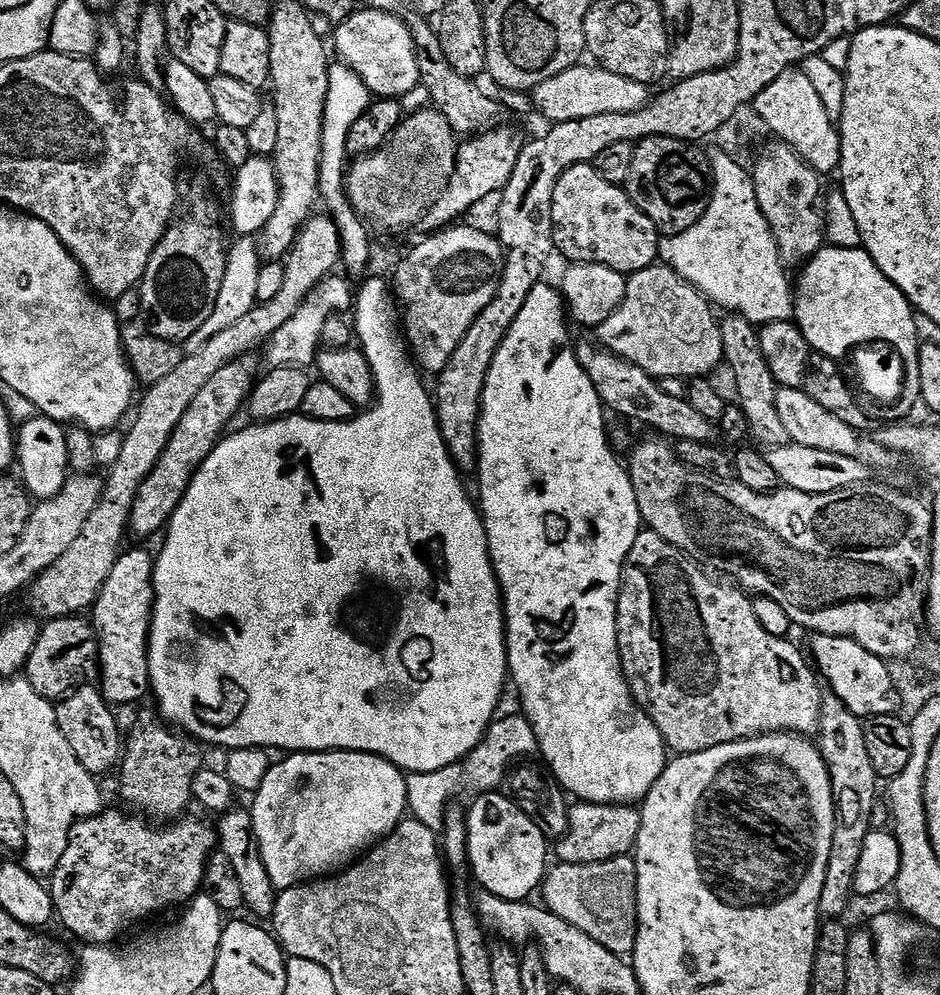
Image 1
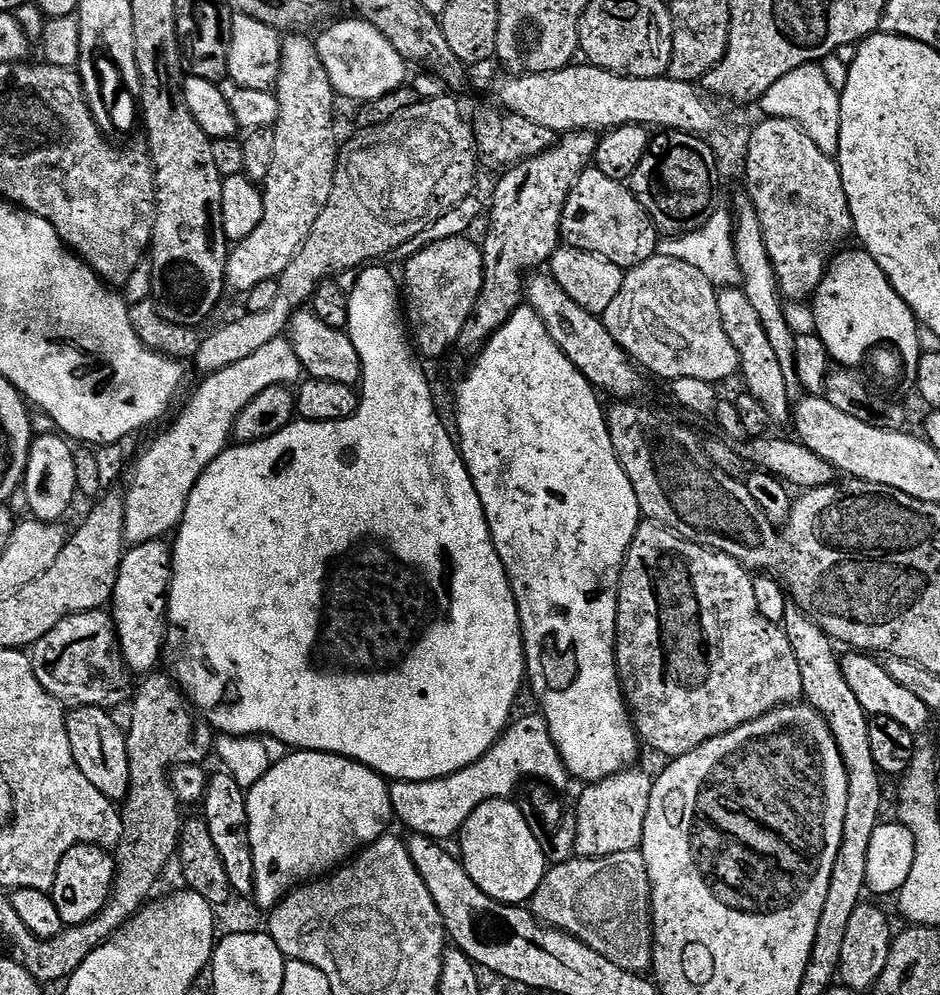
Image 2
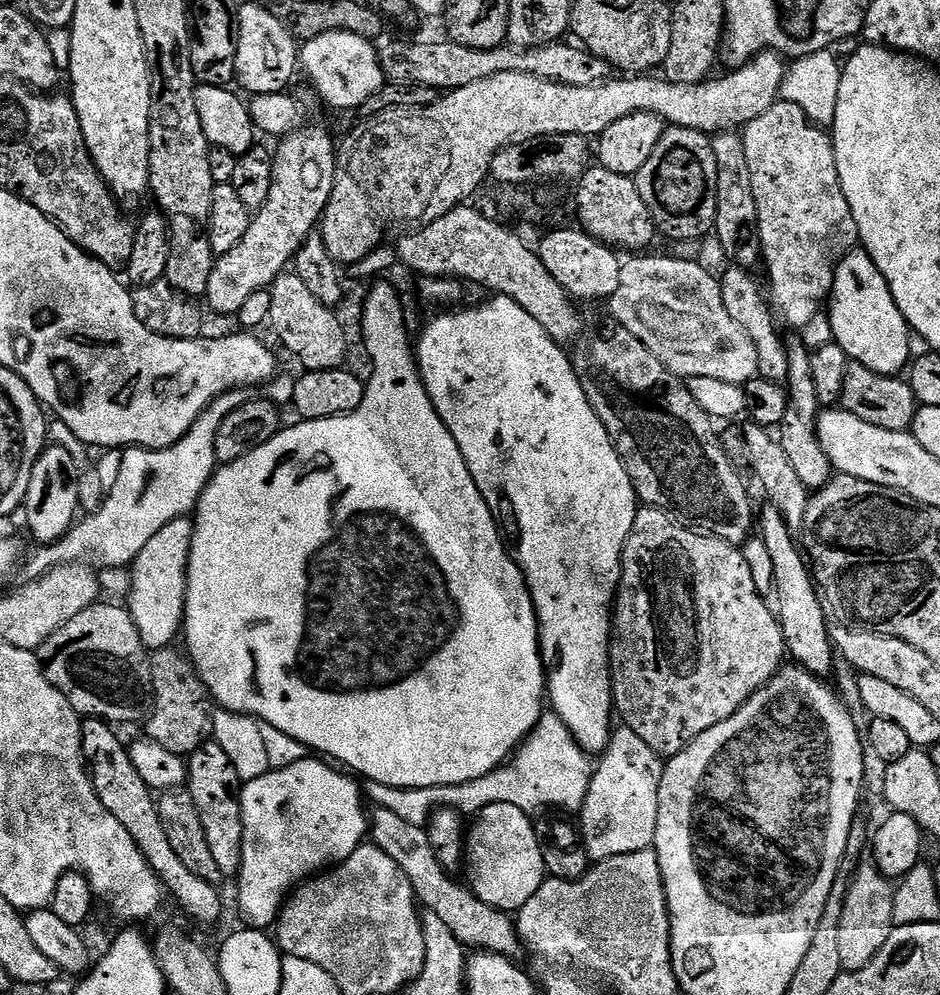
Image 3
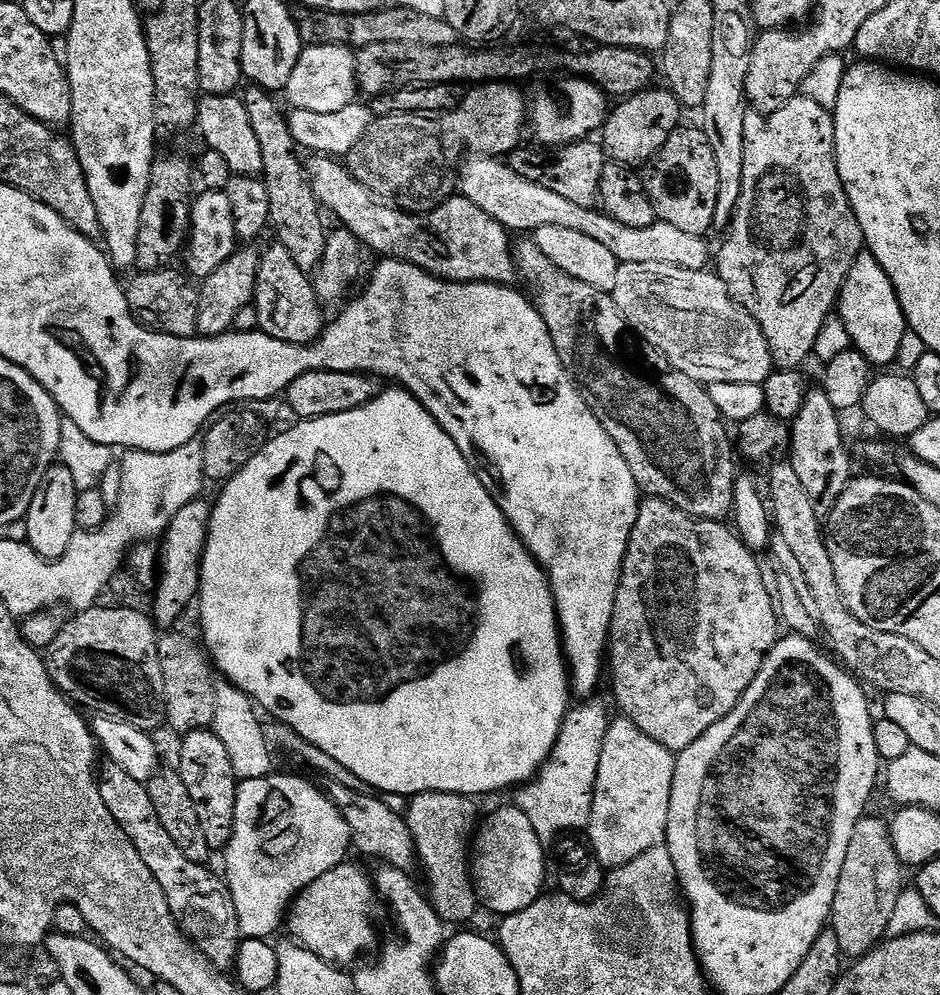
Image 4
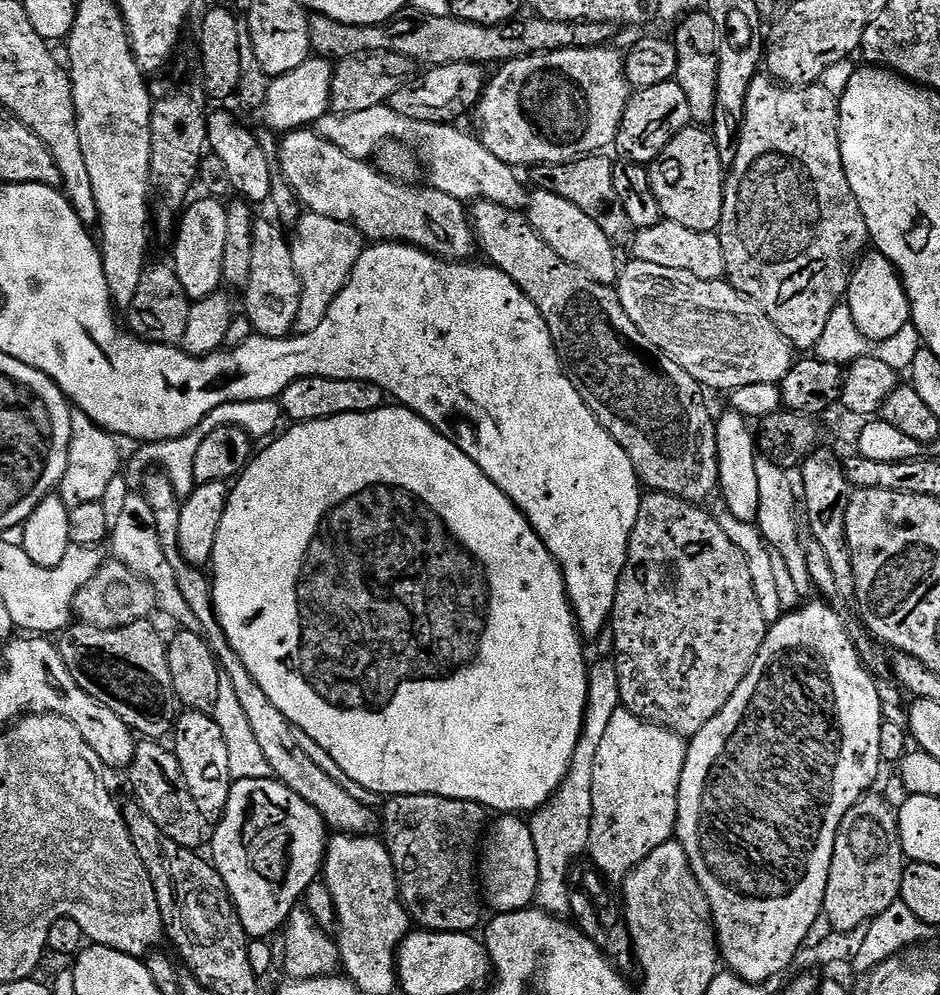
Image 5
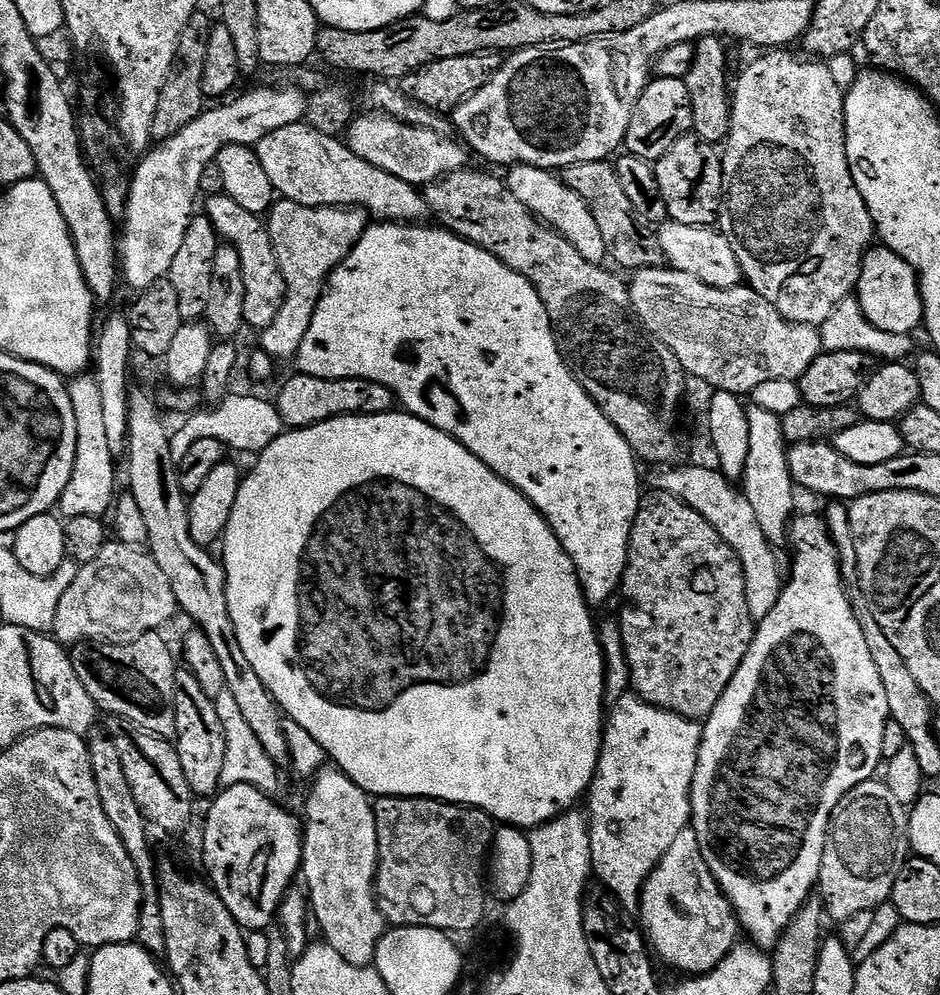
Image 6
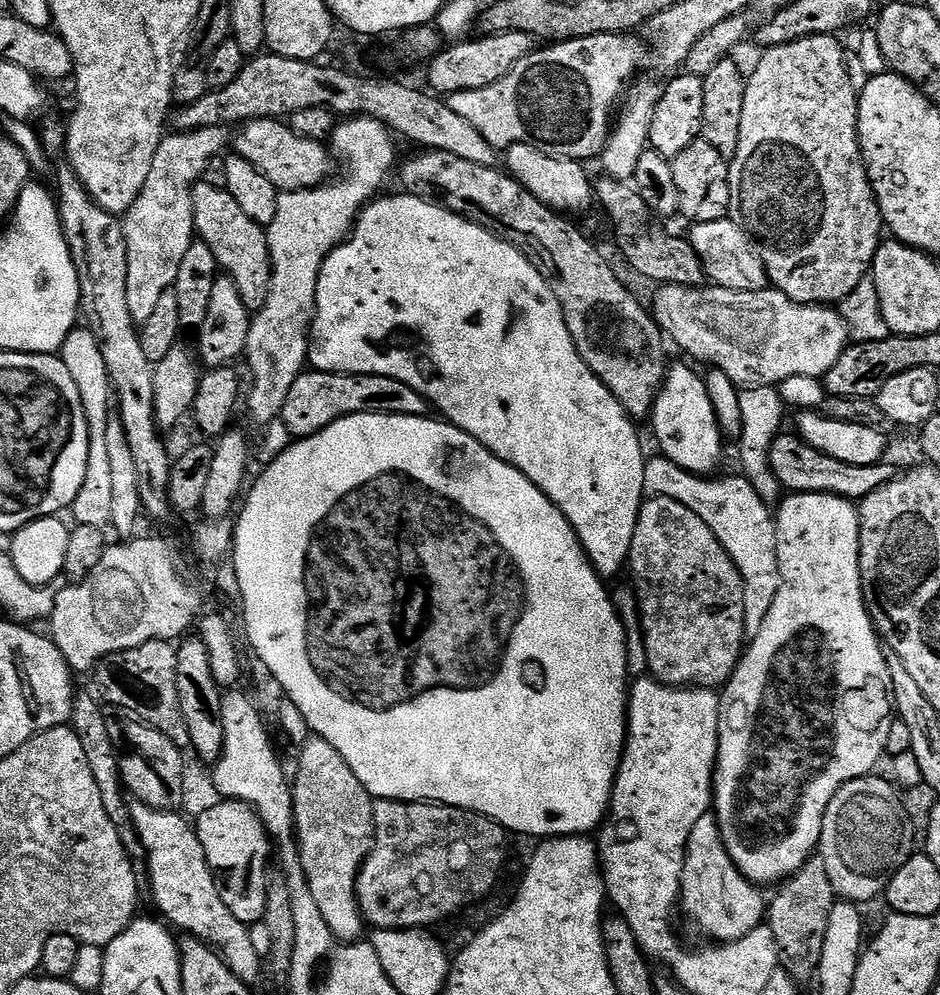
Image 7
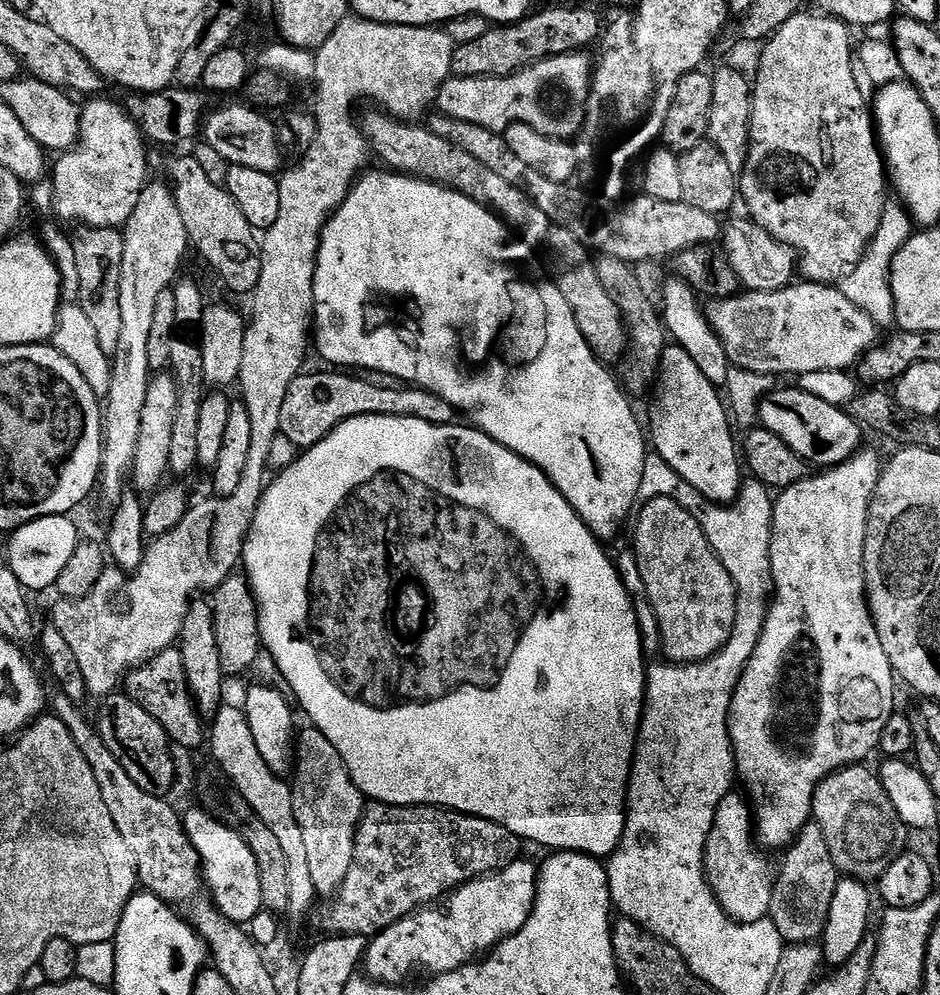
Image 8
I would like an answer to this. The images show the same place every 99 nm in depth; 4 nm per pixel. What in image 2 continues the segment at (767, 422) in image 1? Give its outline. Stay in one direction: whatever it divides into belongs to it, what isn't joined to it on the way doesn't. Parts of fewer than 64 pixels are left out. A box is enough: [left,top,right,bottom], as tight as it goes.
[718,287,794,424]

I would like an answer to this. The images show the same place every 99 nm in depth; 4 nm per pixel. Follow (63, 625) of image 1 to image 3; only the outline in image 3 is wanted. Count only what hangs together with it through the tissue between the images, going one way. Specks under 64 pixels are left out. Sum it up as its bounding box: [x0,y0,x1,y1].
[38,602,154,726]

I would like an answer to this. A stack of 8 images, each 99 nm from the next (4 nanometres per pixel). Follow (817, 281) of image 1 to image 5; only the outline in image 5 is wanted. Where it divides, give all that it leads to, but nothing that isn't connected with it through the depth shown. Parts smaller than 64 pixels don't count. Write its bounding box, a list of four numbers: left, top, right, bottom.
[846,250,912,342]

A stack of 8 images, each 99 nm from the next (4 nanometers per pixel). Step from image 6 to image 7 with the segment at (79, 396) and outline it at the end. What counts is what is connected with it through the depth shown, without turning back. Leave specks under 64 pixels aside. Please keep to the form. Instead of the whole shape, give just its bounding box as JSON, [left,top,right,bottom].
[58,326,114,529]

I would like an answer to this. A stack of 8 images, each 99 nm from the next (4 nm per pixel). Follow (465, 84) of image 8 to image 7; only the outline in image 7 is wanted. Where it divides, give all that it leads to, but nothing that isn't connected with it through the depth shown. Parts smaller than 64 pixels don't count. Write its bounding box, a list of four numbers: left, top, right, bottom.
[447,34,650,162]

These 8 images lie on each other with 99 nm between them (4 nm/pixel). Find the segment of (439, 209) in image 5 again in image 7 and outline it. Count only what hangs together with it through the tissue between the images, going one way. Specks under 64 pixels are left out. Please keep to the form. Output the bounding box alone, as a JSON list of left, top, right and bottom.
[234,120,333,192]

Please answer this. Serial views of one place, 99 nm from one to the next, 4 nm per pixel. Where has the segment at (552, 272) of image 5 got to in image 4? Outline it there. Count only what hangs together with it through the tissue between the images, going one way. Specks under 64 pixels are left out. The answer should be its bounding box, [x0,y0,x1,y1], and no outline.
[514,239,738,521]

